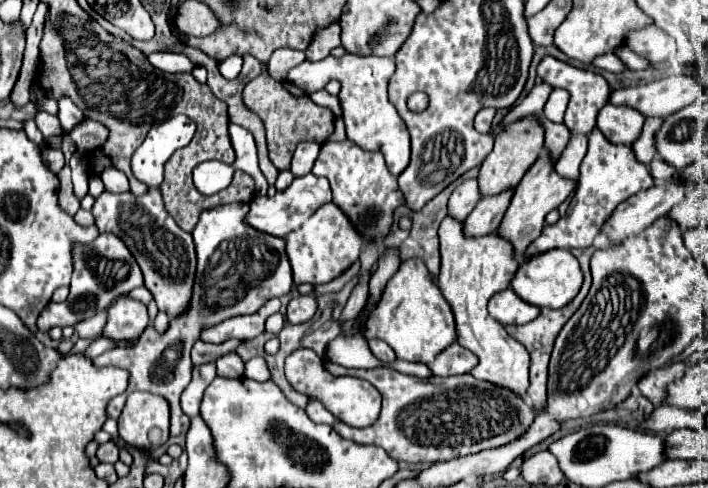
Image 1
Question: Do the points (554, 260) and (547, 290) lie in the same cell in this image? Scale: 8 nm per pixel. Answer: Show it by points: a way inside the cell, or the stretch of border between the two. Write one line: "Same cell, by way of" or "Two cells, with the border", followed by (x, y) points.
Same cell, by way of (552, 276)

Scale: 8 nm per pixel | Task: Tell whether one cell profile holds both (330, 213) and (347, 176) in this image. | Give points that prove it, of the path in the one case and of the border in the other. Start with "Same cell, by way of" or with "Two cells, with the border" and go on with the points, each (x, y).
Two cells, with the border (332, 202), (349, 218), (350, 224), (353, 224), (354, 228), (361, 234), (364, 242)

